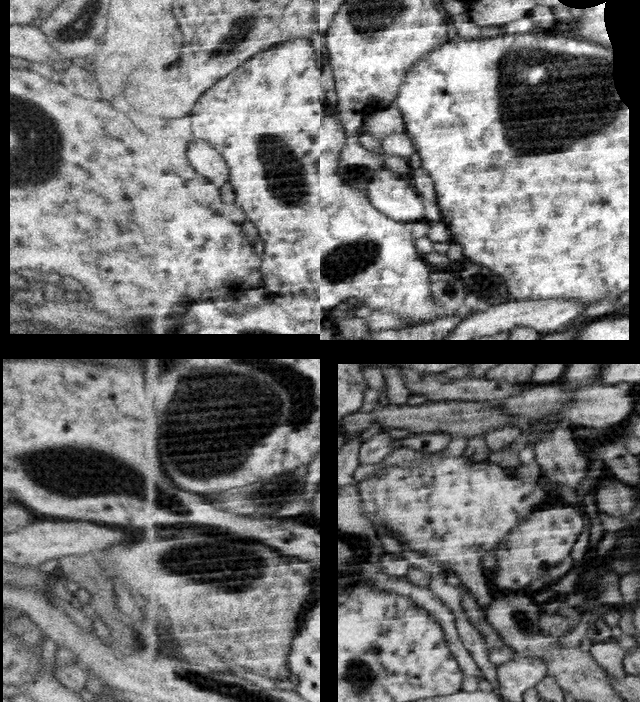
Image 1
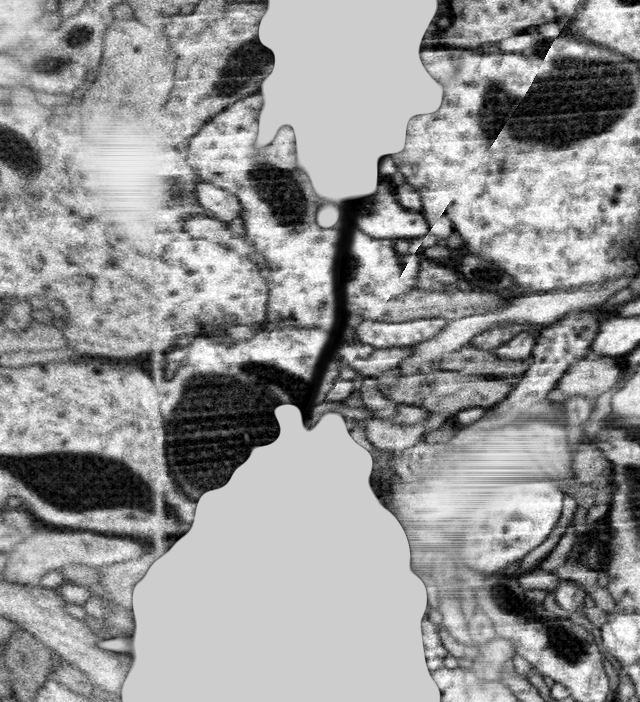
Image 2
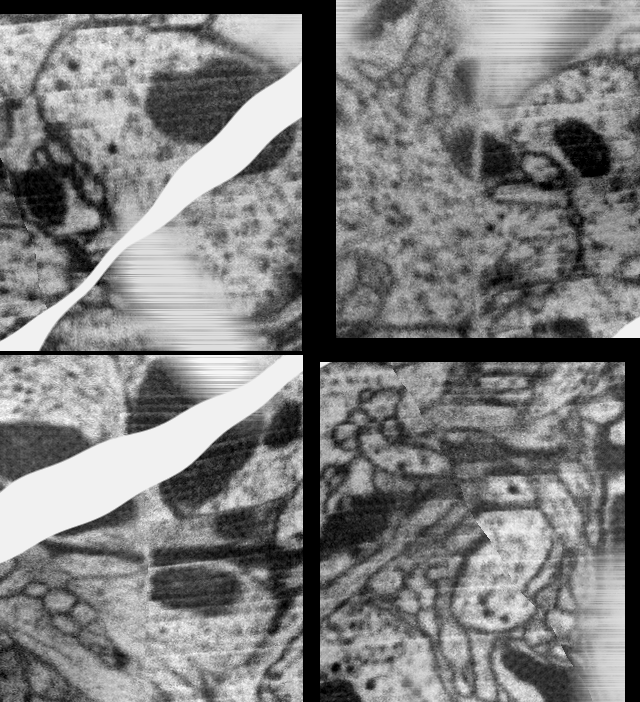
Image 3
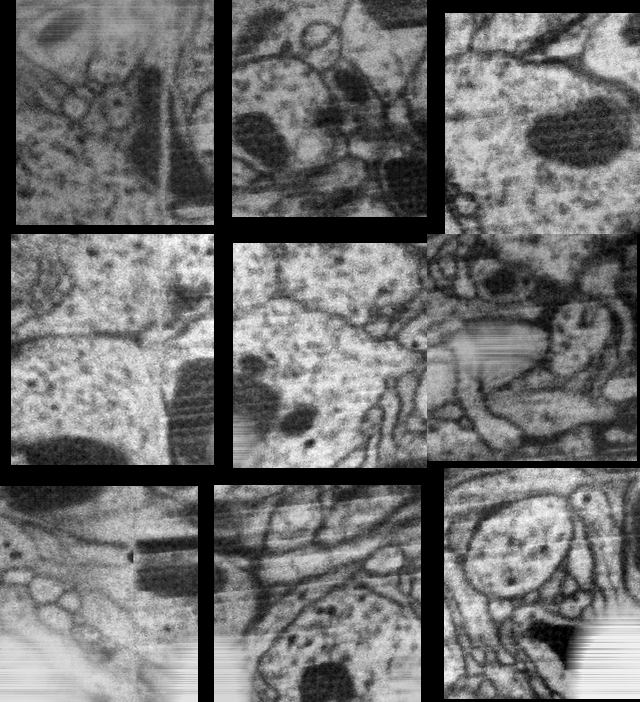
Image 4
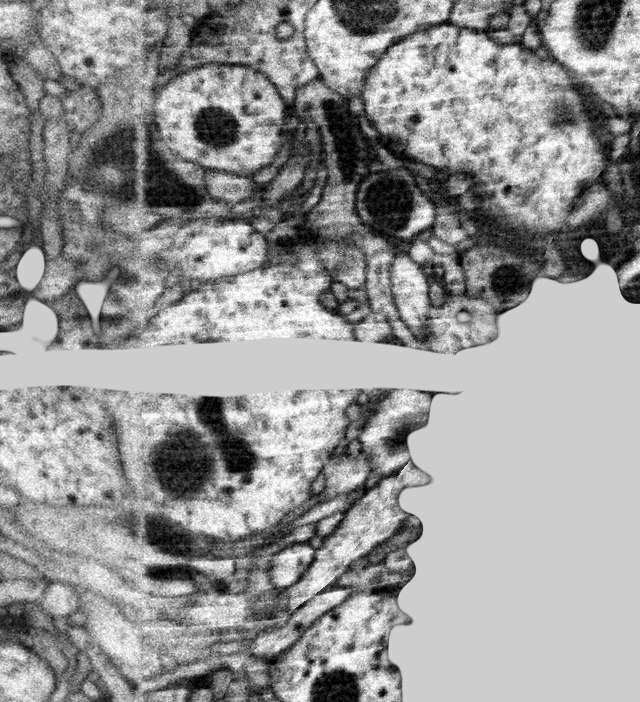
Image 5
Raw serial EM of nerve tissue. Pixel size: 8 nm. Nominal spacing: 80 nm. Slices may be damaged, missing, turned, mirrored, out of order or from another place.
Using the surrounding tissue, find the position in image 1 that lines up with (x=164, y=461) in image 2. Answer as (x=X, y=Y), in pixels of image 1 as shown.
(x=158, y=452)

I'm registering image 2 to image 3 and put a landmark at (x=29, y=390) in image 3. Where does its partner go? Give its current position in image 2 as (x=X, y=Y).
(x=65, y=415)

